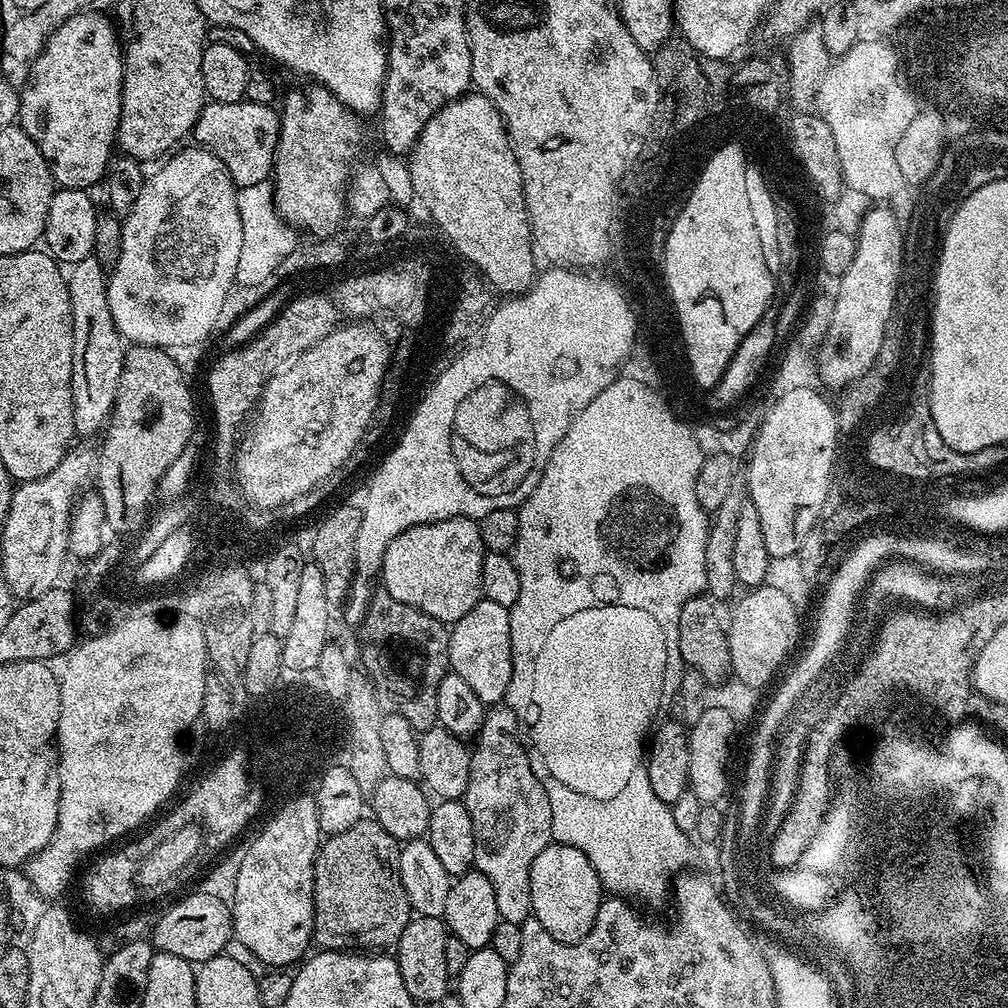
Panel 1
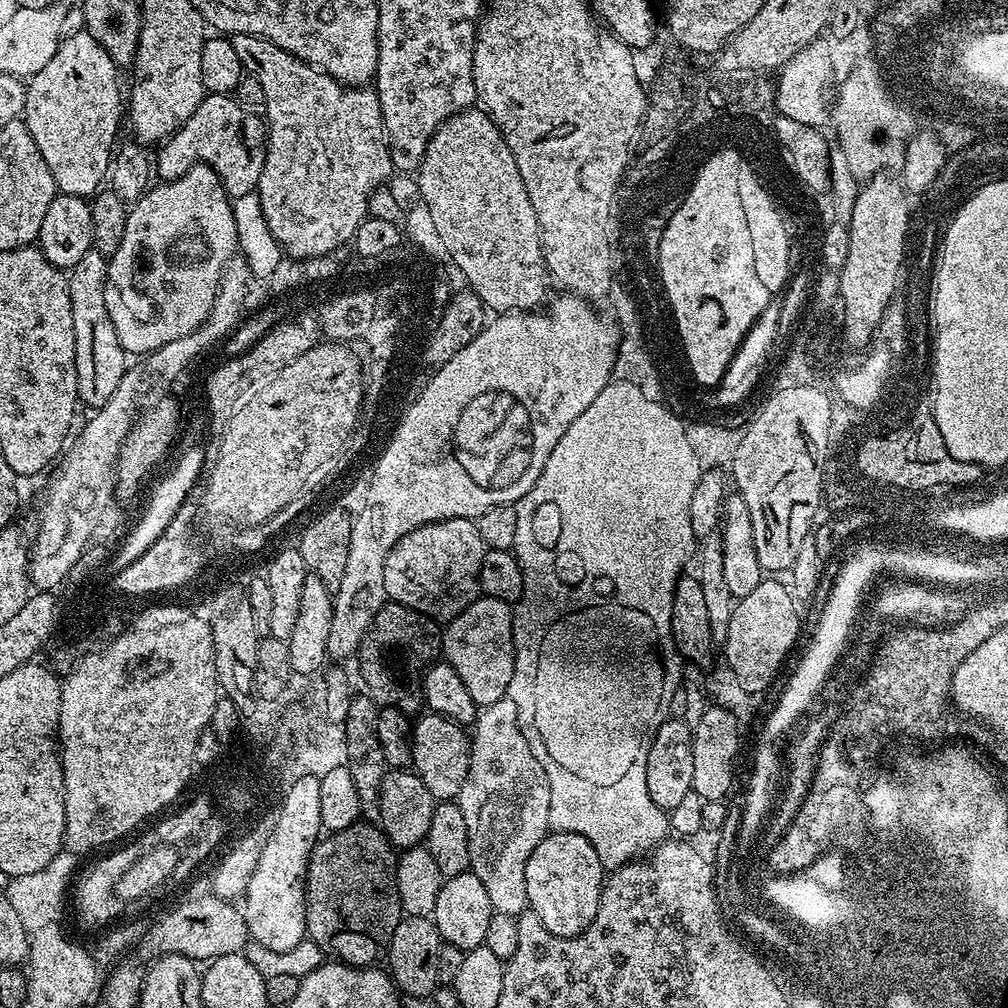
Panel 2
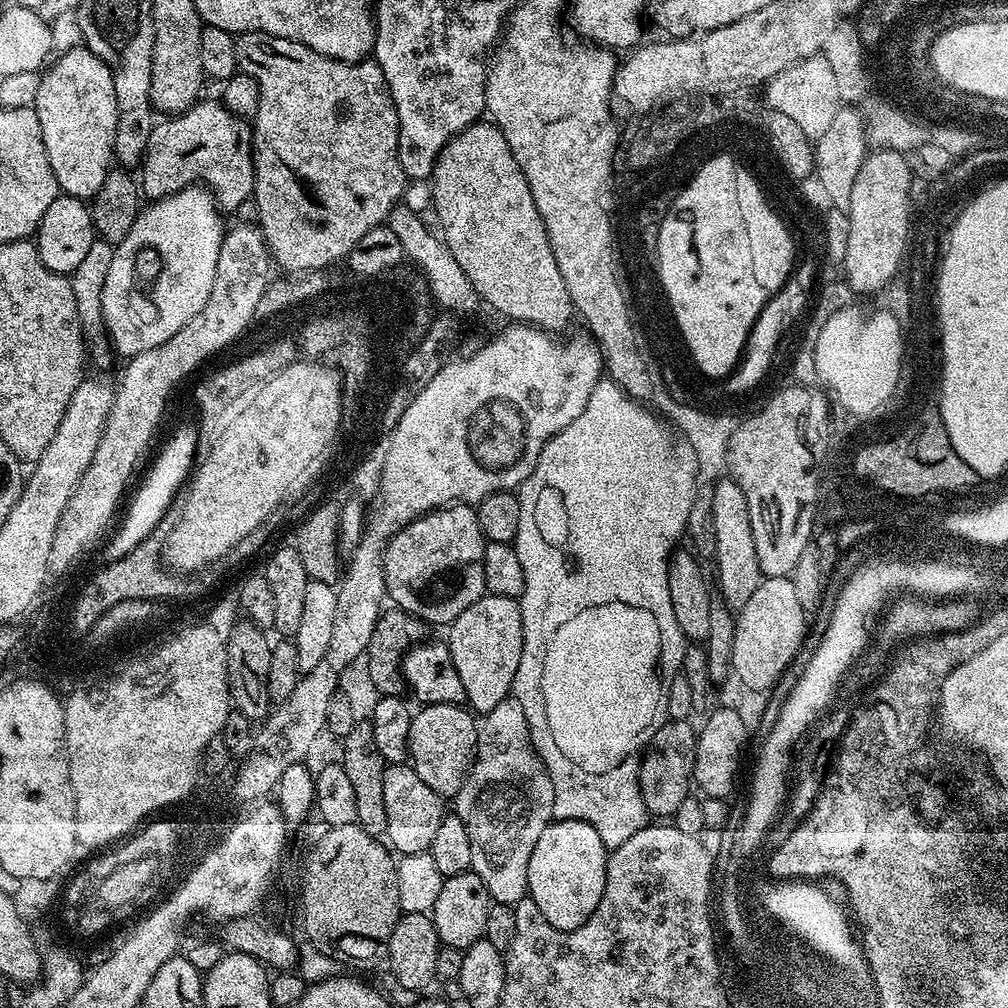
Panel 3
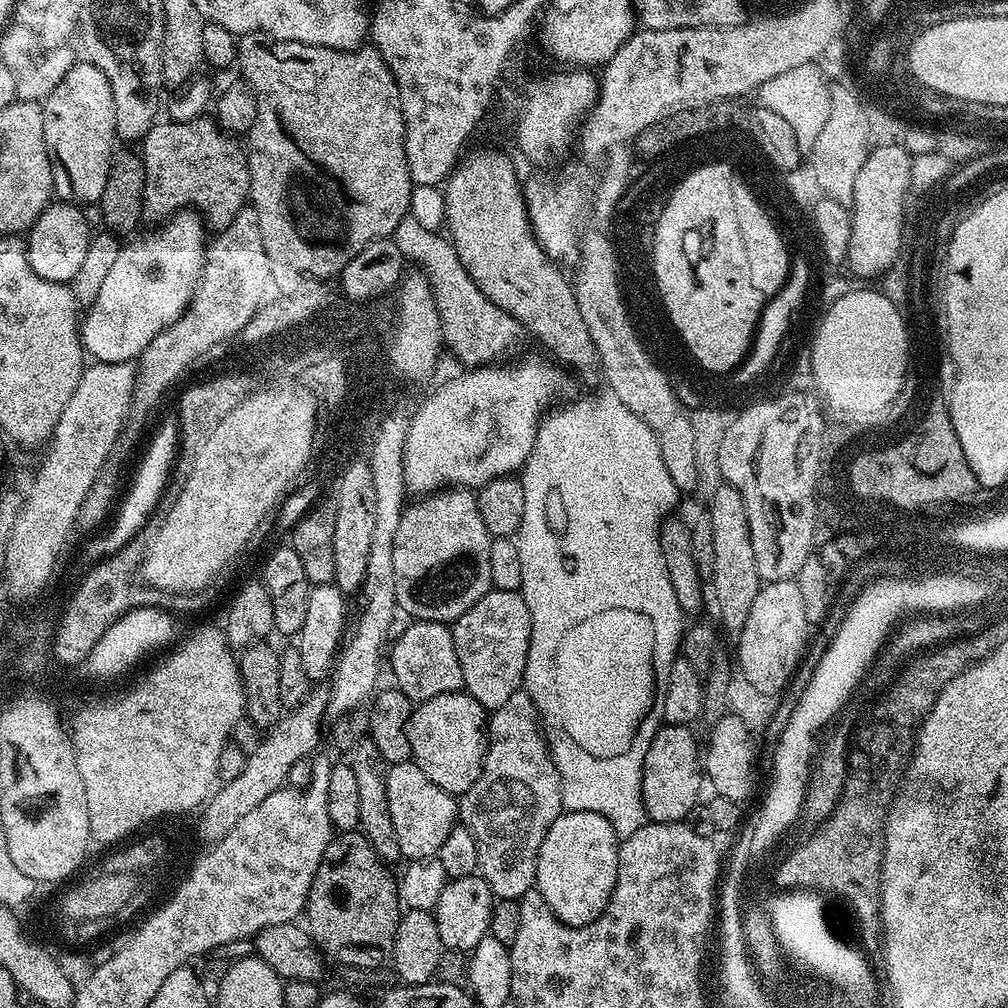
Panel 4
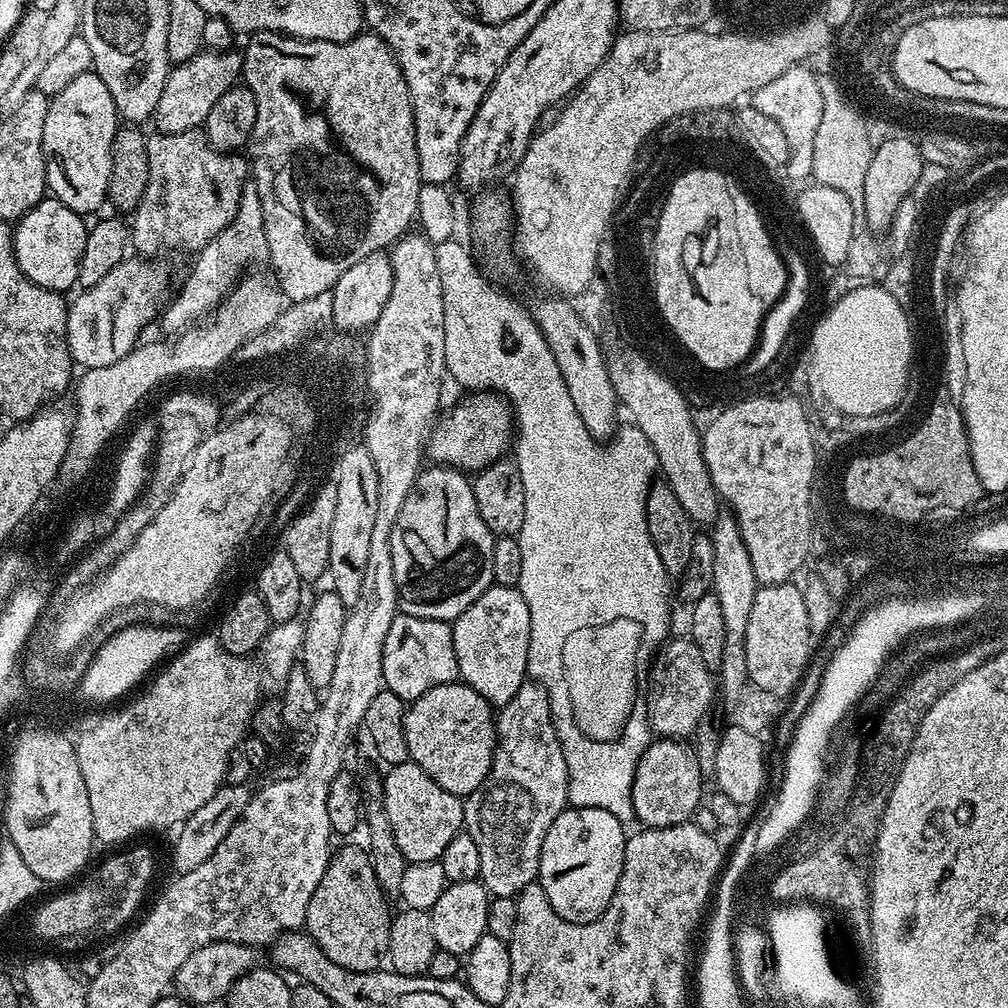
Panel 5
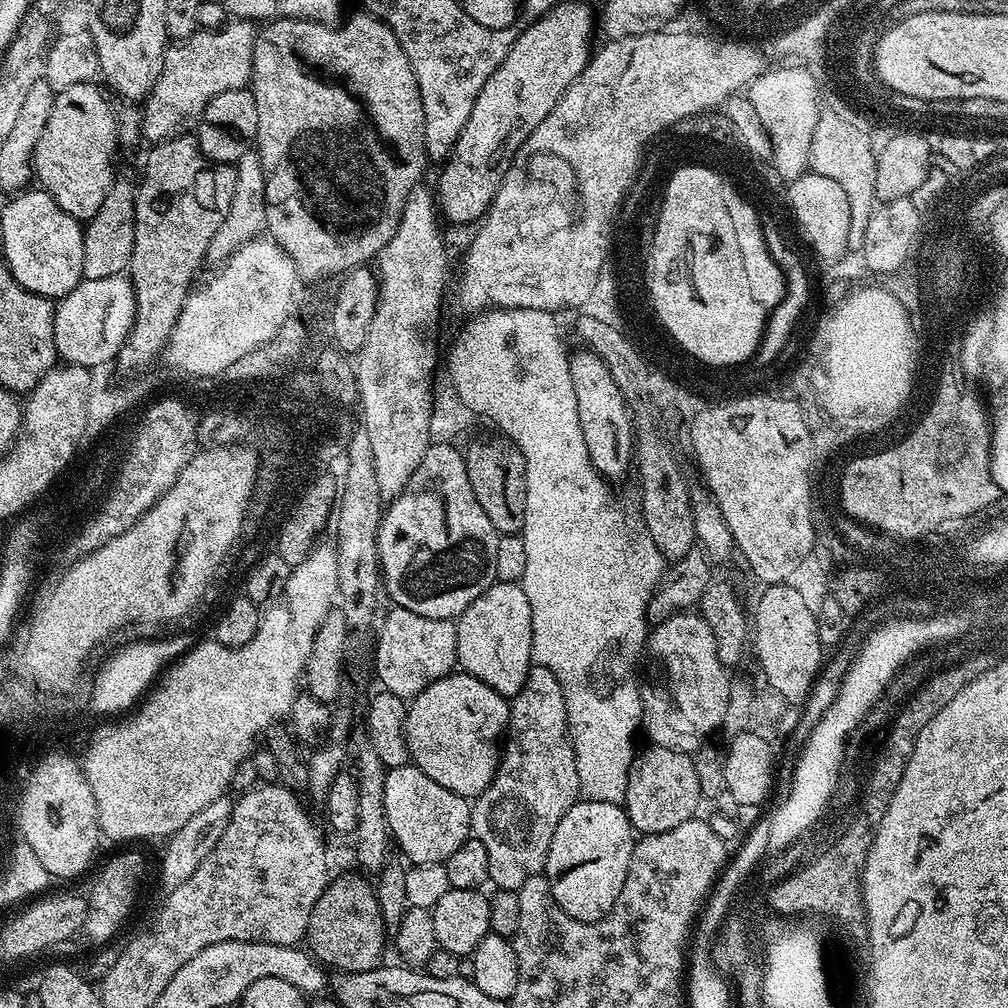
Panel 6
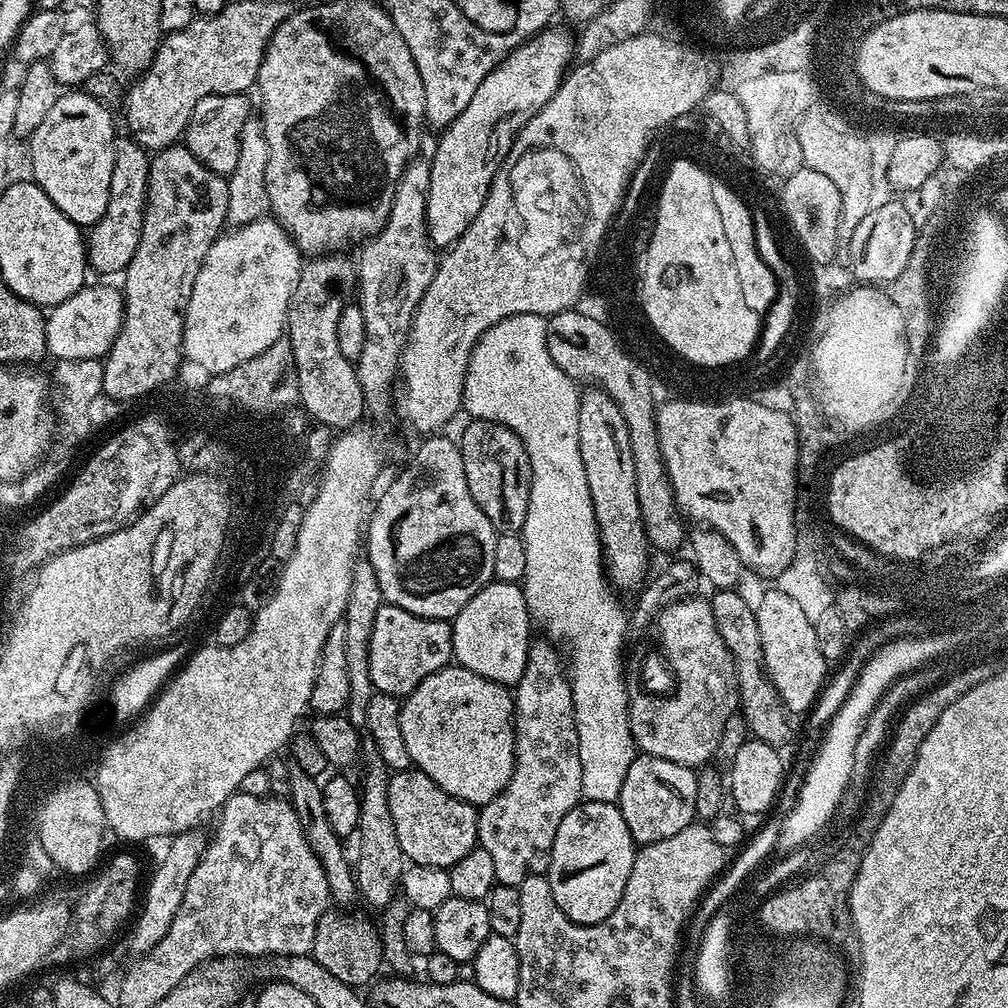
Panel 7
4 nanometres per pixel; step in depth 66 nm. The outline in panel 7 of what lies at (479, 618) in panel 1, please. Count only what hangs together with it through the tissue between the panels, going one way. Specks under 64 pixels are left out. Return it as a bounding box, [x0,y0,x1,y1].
[450,583,534,686]

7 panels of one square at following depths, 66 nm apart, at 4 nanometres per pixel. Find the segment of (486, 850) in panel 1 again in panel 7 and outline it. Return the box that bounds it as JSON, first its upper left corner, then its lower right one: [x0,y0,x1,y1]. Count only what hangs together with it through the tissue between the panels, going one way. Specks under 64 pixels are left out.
[478,640,584,886]

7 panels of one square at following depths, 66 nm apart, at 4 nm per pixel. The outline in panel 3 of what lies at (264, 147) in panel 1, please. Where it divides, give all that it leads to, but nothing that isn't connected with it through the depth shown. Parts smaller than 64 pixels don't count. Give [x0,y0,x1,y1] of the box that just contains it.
[142,99,254,213]

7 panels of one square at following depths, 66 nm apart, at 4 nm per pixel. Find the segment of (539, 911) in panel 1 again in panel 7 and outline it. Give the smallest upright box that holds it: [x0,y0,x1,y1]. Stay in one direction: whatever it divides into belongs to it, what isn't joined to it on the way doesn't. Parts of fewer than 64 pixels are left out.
[548,800,638,924]

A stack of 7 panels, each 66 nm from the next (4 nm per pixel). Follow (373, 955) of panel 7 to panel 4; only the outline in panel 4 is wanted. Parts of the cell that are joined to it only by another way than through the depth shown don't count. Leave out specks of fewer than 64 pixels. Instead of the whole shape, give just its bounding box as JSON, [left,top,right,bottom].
[302,830,402,967]

